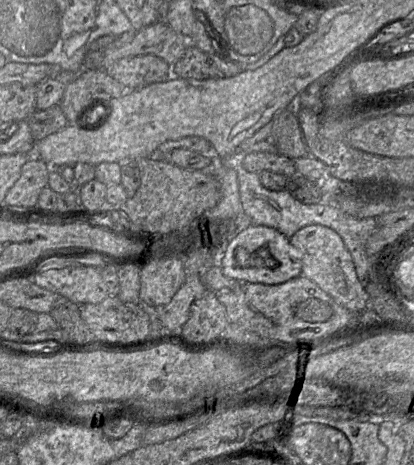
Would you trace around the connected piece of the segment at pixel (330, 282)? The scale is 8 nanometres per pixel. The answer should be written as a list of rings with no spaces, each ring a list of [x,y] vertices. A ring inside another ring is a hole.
[[[319,224],[305,226],[291,238],[291,244],[302,255],[302,268],[299,276],[315,282],[337,304],[348,311],[364,309],[364,290],[362,289],[353,269],[351,256],[341,237],[331,228]]]

